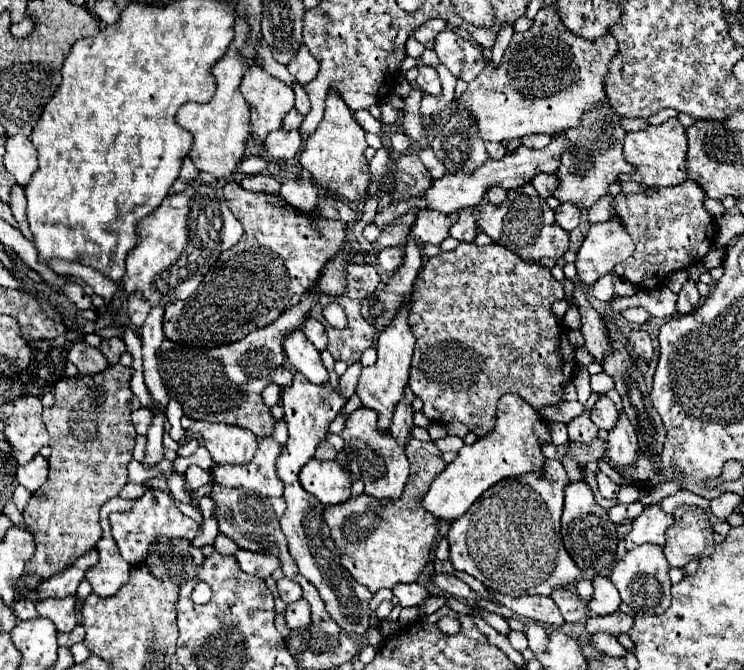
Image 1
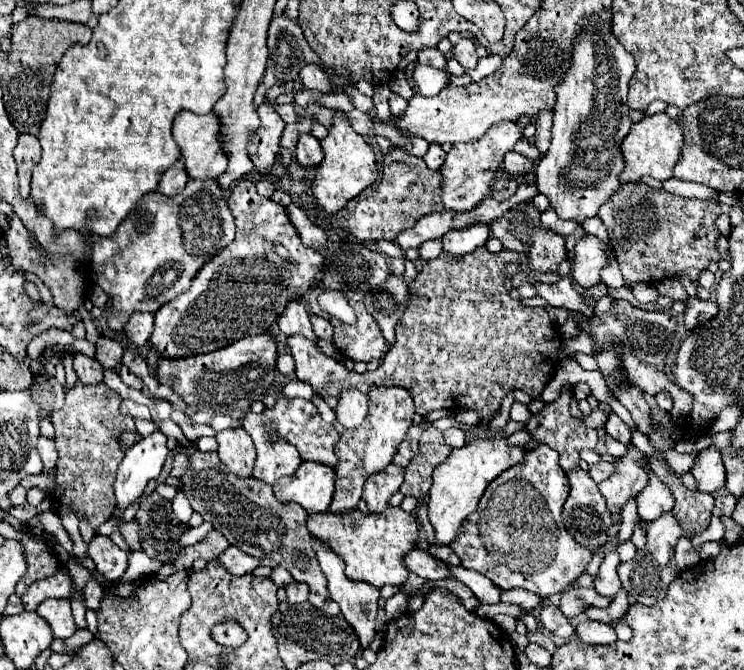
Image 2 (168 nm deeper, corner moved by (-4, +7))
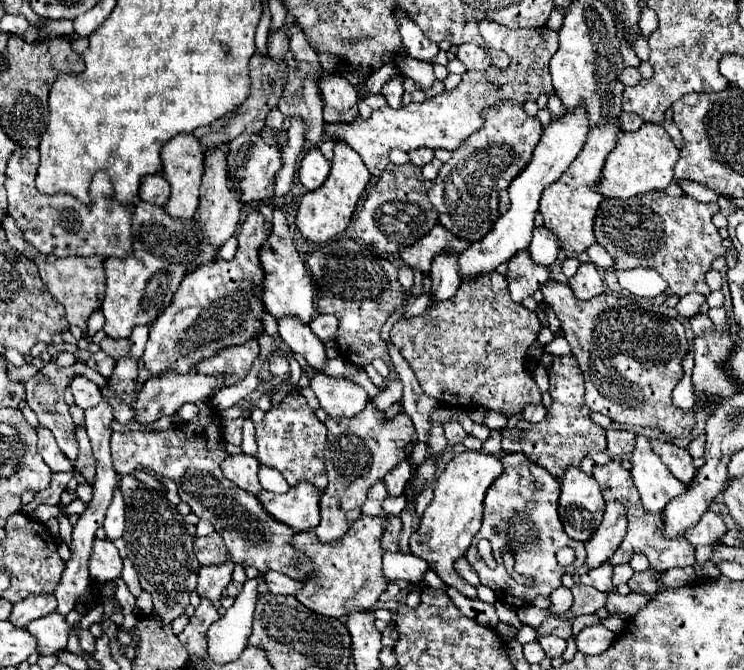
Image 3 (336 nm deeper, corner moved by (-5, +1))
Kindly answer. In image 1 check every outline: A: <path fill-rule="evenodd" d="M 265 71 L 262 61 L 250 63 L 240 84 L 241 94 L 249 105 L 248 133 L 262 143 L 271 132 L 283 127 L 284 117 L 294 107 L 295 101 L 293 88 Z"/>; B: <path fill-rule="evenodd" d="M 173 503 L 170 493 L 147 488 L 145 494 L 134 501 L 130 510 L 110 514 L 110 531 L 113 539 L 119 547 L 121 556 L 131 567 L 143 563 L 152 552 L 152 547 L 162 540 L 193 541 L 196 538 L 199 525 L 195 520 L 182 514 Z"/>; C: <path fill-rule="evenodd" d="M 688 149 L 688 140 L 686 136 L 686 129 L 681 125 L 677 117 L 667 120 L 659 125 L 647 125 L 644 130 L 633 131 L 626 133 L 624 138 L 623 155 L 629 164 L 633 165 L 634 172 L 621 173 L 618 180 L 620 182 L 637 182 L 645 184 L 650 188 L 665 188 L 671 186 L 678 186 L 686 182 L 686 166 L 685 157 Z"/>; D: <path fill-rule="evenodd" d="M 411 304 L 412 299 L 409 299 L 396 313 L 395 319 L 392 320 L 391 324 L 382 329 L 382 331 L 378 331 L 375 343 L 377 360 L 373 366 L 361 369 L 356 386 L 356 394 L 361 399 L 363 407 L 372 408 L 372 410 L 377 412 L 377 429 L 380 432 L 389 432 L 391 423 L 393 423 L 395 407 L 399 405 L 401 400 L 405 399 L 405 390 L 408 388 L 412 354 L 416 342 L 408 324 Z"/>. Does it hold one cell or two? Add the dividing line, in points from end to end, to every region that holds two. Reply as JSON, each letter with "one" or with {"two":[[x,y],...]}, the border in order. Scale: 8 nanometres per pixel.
{"A":"one","B":"one","C":"one","D":"one"}

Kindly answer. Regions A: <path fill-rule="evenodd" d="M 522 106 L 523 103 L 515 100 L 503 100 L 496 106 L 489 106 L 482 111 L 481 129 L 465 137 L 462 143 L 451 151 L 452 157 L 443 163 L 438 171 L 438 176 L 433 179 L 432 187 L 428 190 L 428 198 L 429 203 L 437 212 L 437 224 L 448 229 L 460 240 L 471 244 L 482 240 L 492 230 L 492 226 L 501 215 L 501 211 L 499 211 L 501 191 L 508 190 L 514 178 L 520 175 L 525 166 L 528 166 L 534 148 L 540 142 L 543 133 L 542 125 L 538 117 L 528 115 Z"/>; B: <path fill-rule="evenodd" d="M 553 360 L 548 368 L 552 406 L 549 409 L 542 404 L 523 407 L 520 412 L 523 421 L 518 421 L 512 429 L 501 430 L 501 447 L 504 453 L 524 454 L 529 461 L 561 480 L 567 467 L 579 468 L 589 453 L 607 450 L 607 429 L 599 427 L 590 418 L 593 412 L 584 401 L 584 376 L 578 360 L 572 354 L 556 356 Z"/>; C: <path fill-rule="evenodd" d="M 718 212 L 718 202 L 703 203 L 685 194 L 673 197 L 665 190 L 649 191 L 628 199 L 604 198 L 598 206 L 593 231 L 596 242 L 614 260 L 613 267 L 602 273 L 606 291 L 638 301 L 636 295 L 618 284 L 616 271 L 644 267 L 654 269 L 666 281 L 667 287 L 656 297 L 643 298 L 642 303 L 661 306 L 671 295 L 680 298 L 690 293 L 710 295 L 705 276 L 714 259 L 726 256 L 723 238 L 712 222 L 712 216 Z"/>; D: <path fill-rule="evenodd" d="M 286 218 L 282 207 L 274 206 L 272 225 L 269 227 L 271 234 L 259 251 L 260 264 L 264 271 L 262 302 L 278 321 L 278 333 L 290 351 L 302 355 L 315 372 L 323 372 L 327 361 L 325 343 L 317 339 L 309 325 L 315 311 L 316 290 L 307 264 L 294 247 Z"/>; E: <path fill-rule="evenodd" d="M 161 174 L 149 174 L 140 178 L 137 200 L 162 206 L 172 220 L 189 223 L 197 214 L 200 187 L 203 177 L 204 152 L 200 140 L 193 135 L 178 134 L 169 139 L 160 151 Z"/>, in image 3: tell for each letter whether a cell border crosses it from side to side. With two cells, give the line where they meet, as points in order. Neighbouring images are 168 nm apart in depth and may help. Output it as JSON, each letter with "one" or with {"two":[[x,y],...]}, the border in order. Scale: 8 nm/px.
{"A":"one","B":{"two":[[547,409],[538,421],[523,420]]},"C":"one","D":{"two":[[277,320],[282,315],[294,314],[308,324]]},"E":{"two":[[162,173],[169,186],[168,198],[163,206]]}}

